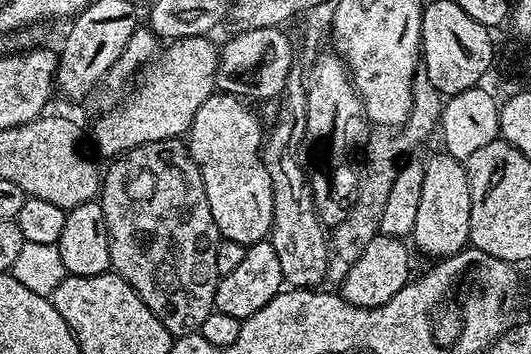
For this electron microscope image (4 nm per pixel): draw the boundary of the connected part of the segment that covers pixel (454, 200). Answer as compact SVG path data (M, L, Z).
M438 150L431 157L426 157L423 169L425 182L421 182L421 202L417 209L417 222L413 233L414 247L431 258L446 258L462 252L469 244L469 178L464 161L453 158L446 150Z

